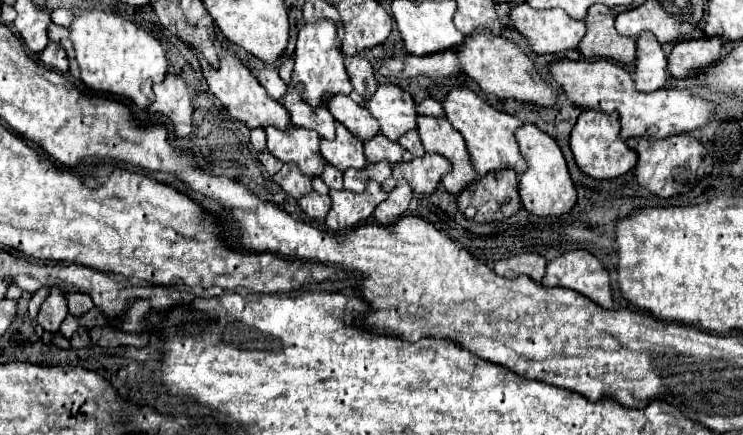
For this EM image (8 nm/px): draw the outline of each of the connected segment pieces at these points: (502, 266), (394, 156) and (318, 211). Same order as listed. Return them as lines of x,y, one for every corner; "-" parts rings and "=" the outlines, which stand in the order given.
522,254
522,256
496,262
494,272
508,280
514,280
518,276
528,276
534,282
542,282
544,272
546,272
546,260
538,254
=
378,134
374,136
374,140
366,140
364,142
364,152
368,162
382,162
388,160
390,164
398,164
398,162
410,162
412,154
408,154
398,142
386,140
386,136
=
310,192
306,194
302,200
298,200
300,208
310,216
310,218
316,218
316,220
324,220
328,210
330,210
330,196
322,196
318,192

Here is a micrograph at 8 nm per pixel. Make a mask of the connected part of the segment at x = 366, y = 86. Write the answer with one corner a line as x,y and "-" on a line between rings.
352,56
348,58
348,76
352,80
352,86
356,90
356,94
366,100
370,94
376,92
378,84
376,84
376,78
374,78
374,70
370,66
370,62
362,56

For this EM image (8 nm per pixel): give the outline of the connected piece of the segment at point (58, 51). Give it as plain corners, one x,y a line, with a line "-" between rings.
50,42
42,52
40,52
40,62
56,72
68,72
68,56
60,44

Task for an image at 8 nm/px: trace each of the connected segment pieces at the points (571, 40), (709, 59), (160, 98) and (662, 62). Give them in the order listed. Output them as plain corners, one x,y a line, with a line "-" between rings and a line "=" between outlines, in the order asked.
526,2
510,10
510,22
536,54
556,54
576,48
586,34
584,20
570,18
564,10
534,10
=
700,38
676,42
668,54
668,72
674,78
688,78
694,70
704,70
720,60
720,38
=
168,74
162,84
154,86
156,100
150,106
152,114
166,116
174,126
176,138
184,138
192,130
192,102
186,82
180,76
=
642,32
636,38
636,66
634,66
634,84
640,92
660,90
668,80
666,72
666,54
652,32

